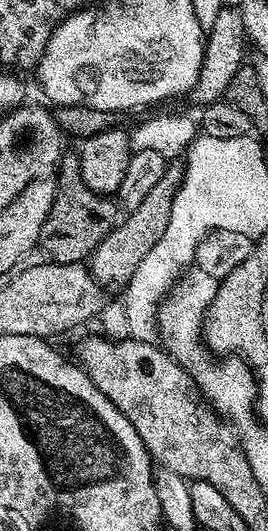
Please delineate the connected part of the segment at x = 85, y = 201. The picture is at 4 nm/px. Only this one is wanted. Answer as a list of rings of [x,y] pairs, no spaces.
[[[64,156],[57,166],[53,207],[39,236],[41,249],[57,264],[86,262],[101,243],[101,239],[105,239],[105,235],[109,235],[109,231],[115,228],[115,209],[117,210],[116,202],[110,196],[94,193],[85,183],[85,179],[81,179],[78,156]]]

